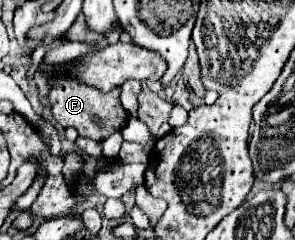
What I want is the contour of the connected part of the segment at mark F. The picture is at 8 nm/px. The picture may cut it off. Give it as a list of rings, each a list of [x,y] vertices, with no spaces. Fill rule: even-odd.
[[[59,79],[49,91],[49,101],[51,113],[61,127],[75,127],[81,137],[89,137],[93,141],[103,141],[127,125],[127,111],[119,101],[119,89],[101,93],[75,79]],[[93,117],[99,117],[99,121],[93,121]]]

